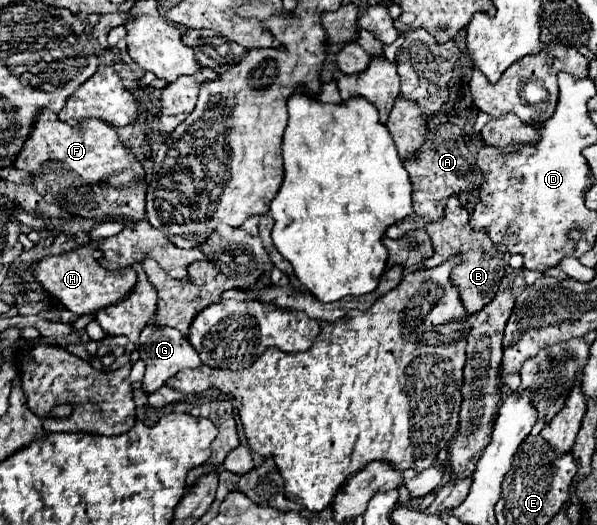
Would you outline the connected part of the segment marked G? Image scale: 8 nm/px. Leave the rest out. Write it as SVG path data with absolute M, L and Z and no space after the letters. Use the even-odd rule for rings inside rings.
M147 324L141 330L139 342L137 342L137 352L139 352L139 358L147 364L145 378L143 378L145 392L155 392L157 388L161 388L165 384L167 378L171 378L179 370L197 368L201 364L201 358L199 358L197 350L191 346L191 342L177 328L169 328L169 326L161 328L155 324Z

